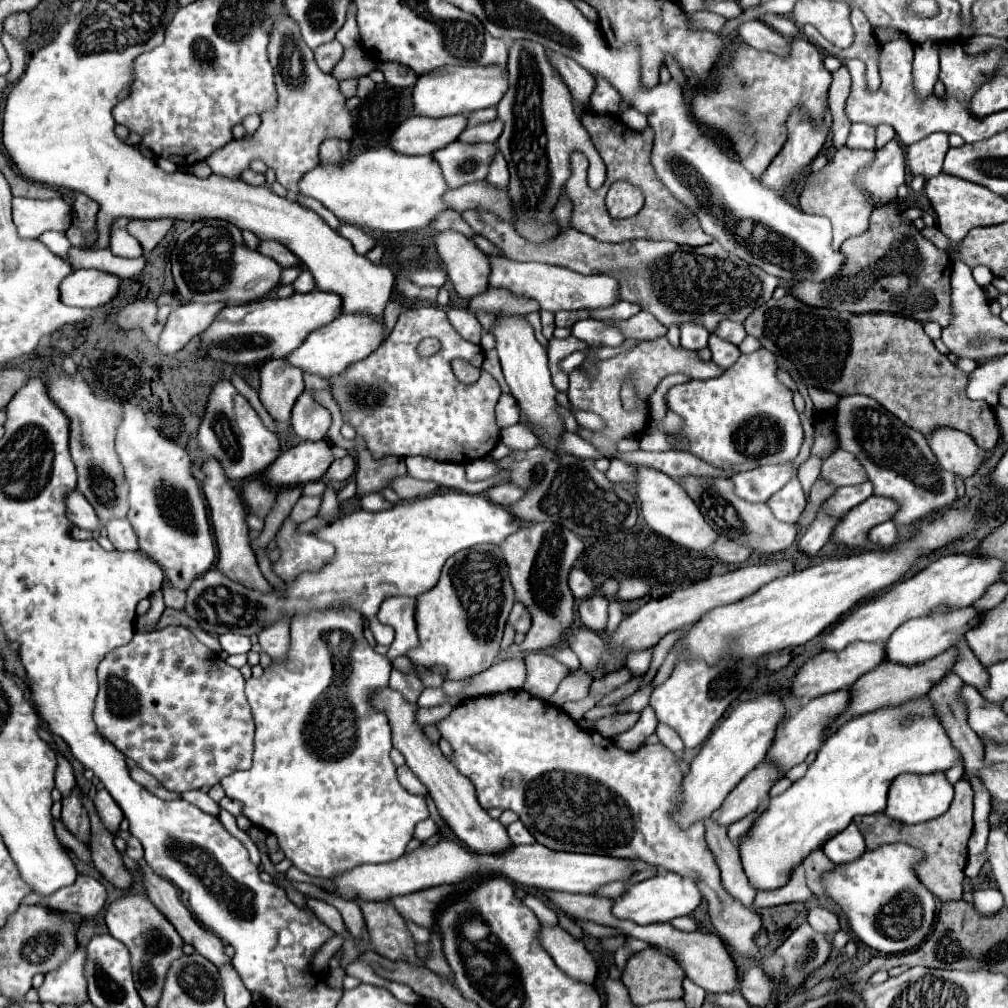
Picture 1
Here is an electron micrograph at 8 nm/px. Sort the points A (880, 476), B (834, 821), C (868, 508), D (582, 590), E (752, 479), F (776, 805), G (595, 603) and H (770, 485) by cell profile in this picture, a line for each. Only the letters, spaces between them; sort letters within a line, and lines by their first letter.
A
B F
C
D
E H
G

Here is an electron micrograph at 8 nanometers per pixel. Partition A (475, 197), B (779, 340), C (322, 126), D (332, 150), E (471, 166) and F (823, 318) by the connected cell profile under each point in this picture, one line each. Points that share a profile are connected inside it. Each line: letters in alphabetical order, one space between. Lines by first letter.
A
B F
C
D
E

